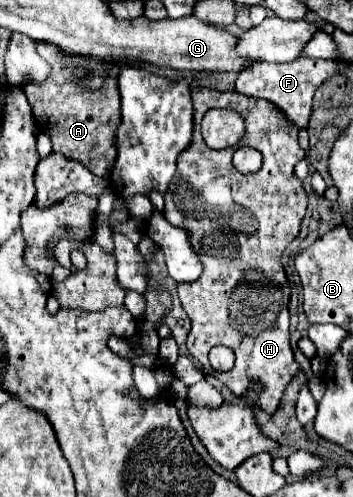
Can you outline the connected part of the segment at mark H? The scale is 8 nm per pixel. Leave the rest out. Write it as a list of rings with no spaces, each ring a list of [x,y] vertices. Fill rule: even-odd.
[[[192,87],[192,103],[192,143],[178,155],[178,169],[164,195],[164,217],[174,227],[188,231],[192,249],[204,267],[196,281],[178,285],[182,307],[192,321],[186,345],[202,369],[210,371],[238,397],[246,395],[254,381],[260,381],[262,391],[256,395],[254,405],[272,415],[280,405],[284,389],[302,369],[290,345],[290,285],[280,259],[288,243],[300,235],[300,223],[308,207],[306,191],[294,175],[294,165],[306,153],[298,145],[296,127],[282,121],[276,107],[266,99],[252,99],[236,91],[214,91],[212,103],[210,89]],[[212,105],[232,109],[244,119],[246,133],[234,147],[214,151],[202,141],[200,121]],[[238,147],[254,147],[262,153],[262,167],[256,175],[242,175],[234,169],[232,155]],[[216,345],[230,347],[236,355],[234,367],[226,373],[210,369],[208,354]]]

